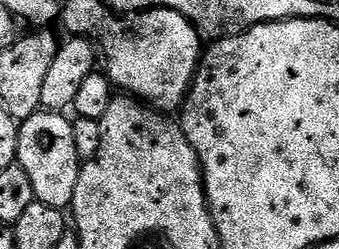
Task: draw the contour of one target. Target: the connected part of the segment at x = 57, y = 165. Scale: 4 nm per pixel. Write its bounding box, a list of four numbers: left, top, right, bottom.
[16,109,82,209]

